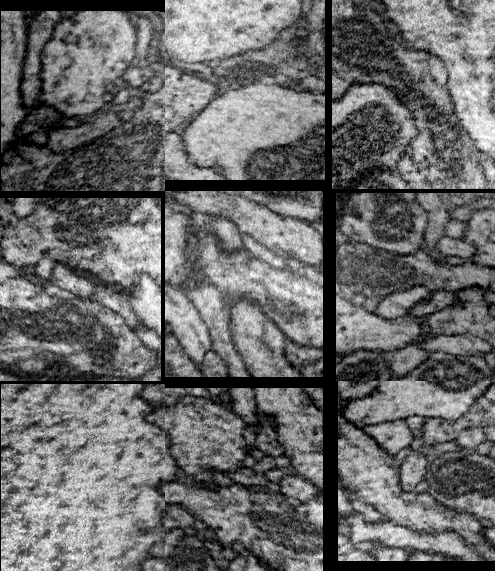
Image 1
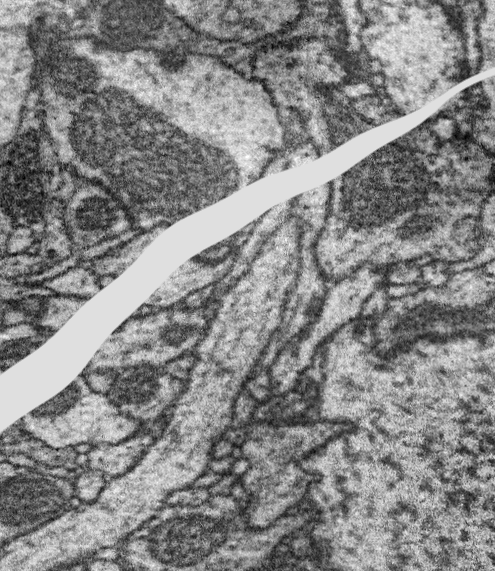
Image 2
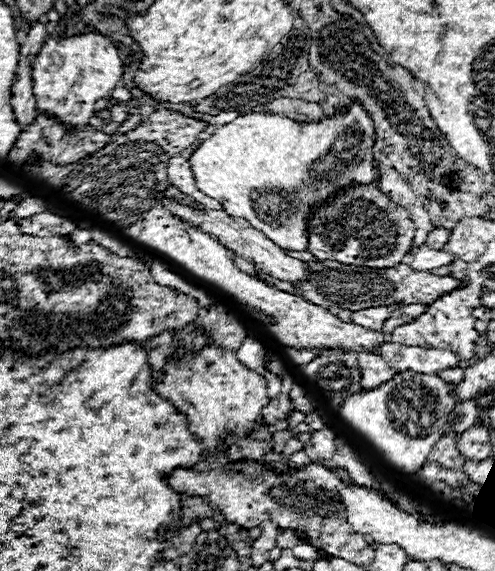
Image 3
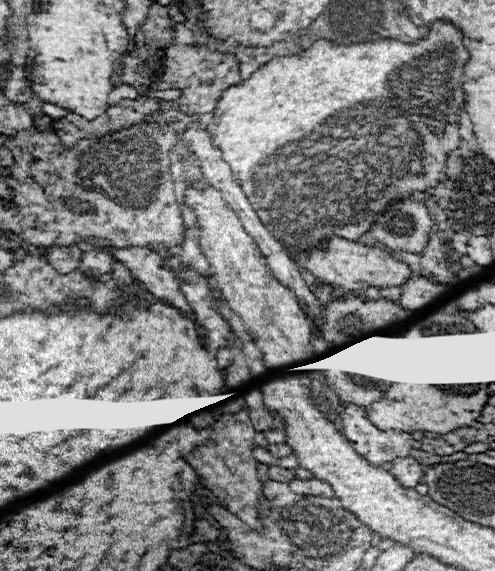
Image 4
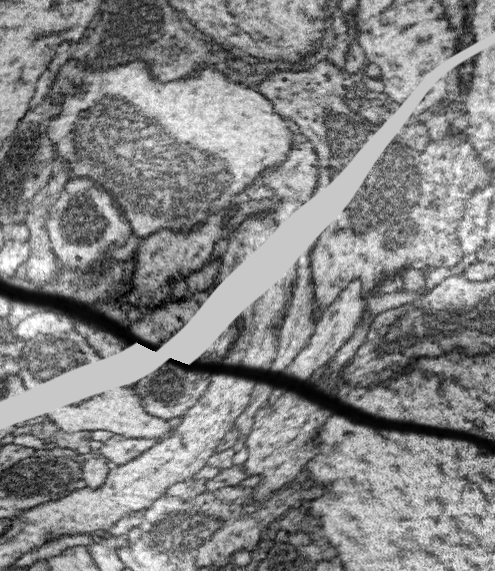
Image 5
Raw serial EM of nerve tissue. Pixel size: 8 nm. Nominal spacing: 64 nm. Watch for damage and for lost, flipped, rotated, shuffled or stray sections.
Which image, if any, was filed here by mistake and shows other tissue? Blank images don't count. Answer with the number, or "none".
none

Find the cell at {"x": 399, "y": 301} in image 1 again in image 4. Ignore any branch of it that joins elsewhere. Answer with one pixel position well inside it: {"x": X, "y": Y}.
{"x": 418, "y": 293}

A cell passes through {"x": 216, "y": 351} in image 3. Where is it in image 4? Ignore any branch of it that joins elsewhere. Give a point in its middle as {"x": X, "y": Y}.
{"x": 227, "y": 466}

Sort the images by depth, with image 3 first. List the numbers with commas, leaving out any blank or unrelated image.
3, 1, 5, 2, 4

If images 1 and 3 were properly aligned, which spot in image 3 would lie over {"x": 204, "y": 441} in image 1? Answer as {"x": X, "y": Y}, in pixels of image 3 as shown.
{"x": 228, "y": 412}

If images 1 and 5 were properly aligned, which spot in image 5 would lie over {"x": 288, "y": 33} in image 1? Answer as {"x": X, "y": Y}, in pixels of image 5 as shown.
{"x": 196, "y": 26}

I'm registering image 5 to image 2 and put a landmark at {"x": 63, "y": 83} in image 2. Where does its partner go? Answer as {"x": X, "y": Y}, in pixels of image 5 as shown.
{"x": 63, "y": 94}

